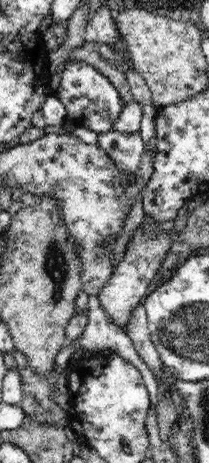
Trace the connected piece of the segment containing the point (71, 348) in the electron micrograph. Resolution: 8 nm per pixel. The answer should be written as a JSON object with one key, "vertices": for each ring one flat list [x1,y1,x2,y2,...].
{"vertices":[[89,296,86,310,88,320,85,330,78,339,59,349,55,363,66,367,76,350,94,350,97,353,111,349,139,370,145,370,146,362,136,352,132,338,109,320,97,296]]}

